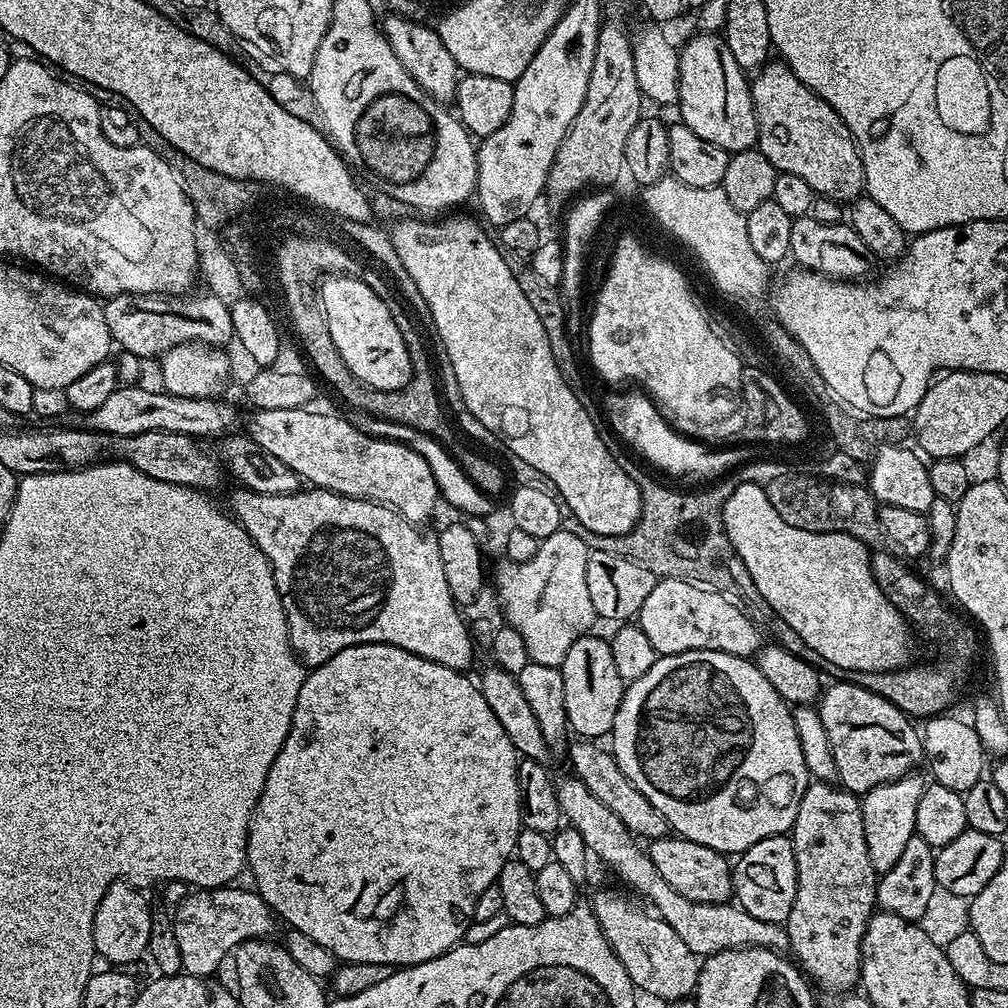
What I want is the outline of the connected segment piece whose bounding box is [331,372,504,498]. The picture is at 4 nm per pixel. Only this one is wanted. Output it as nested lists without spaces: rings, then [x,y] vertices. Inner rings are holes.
[[[420,372],[413,375],[412,381],[406,386],[402,386],[402,390],[364,392],[364,388],[360,388],[360,384],[335,384],[331,387],[331,391],[341,396],[346,403],[360,408],[356,410],[359,410],[361,413],[378,419],[389,420],[392,423],[400,423],[402,426],[412,427],[414,430],[439,441],[445,451],[460,464],[462,470],[469,476],[474,486],[480,488],[485,495],[496,498],[499,492],[503,490],[503,470],[490,457],[483,456],[482,453],[475,452],[472,448],[467,448],[466,445],[468,444],[458,435],[457,429],[452,424],[451,426],[448,425],[448,417],[450,416],[446,411],[445,405],[442,403],[441,393],[437,389],[437,384],[430,381],[427,374]]]

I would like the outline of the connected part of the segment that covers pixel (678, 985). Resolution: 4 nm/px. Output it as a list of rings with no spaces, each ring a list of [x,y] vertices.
[[[596,892],[590,897],[590,903],[592,905],[592,913],[594,918],[598,918],[598,926],[602,926],[602,934],[606,934],[606,942],[610,942],[610,946],[619,951],[620,961],[622,966],[626,966],[626,974],[632,979],[632,987],[639,990],[641,993],[644,992],[648,996],[657,996],[661,1002],[667,1002],[669,1000],[687,1000],[696,991],[696,983],[700,977],[700,966],[702,963],[701,957],[694,954],[694,950],[690,950],[690,946],[686,946],[686,942],[682,942],[682,938],[678,938],[678,934],[674,934],[674,930],[670,930],[670,926],[666,921],[660,919],[659,916],[653,914],[651,911],[643,912],[640,908],[635,908],[628,900],[619,900],[612,892]]]

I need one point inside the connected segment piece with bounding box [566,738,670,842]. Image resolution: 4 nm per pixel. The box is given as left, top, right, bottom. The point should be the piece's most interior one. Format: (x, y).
(597, 768)

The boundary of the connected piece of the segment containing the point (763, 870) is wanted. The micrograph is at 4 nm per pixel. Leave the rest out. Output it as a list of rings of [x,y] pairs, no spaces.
[[[787,835],[771,836],[741,853],[733,867],[733,895],[748,914],[762,922],[785,923],[797,896],[797,862]]]

